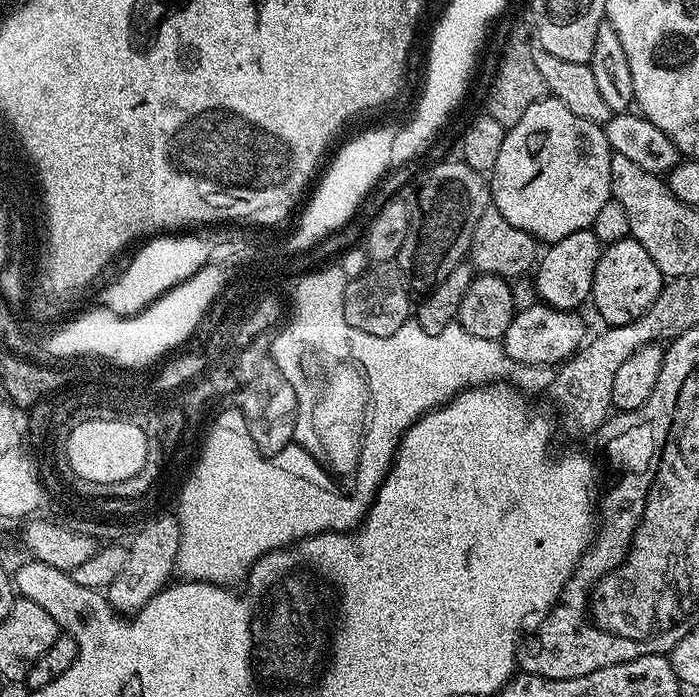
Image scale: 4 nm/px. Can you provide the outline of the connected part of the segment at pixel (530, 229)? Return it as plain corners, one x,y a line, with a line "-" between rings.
545,98
534,102
518,122
504,133
498,162
490,173
490,200
500,211
502,218
518,230
526,230
537,242
556,244
566,234
574,234
583,228
591,228
594,217
606,202
612,199
610,162
614,153
601,125
586,122
578,114
570,114
562,102

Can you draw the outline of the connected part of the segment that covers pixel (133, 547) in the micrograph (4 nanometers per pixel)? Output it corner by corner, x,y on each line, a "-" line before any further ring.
168,514
156,516
144,529
140,528
127,545
128,557
126,566
122,566
122,574
118,574
118,578
114,578
114,582
106,589
112,609
121,614
135,614
142,606
146,606
146,602
150,602
150,598
168,587
174,576
179,545
180,528
172,524

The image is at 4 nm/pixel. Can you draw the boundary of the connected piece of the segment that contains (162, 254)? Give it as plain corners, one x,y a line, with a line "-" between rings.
160,234
141,243
135,249
137,252
133,254
132,261
125,266
124,273
117,278
116,282
99,289
99,307
112,311
116,316
138,315
176,284
181,284
195,275
207,263
211,248
211,239
199,239
194,234

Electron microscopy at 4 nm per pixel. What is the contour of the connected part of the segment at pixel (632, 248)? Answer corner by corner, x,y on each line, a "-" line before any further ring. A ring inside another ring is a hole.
634,239
619,240
601,251
600,261
594,270
590,304
605,321
605,325
629,324
645,312
660,297
666,277
654,266
654,258

